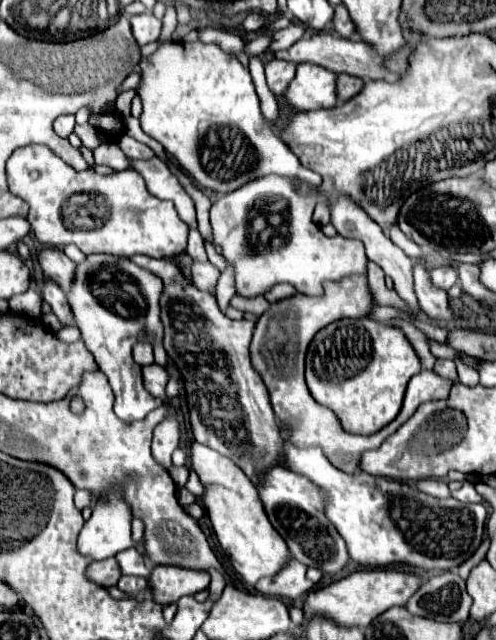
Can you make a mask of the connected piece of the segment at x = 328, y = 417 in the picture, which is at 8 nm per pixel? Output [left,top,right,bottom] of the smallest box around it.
[250,274,452,474]

